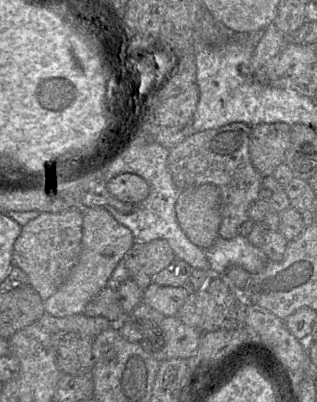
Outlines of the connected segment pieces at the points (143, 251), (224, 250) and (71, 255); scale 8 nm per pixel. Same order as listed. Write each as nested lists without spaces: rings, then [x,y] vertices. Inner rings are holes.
[[[164,239],[149,242],[137,242],[123,258],[130,279],[144,291],[152,282],[153,277],[169,266],[175,254],[169,243]]]
[[[240,234],[232,239],[218,237],[211,247],[204,250],[212,276],[223,276],[231,266],[240,266],[250,274],[255,274],[268,261],[261,247],[254,246]]]
[[[73,207],[60,212],[40,212],[21,227],[13,246],[12,261],[28,278],[43,301],[53,295],[66,280],[78,261],[82,241],[82,209]]]

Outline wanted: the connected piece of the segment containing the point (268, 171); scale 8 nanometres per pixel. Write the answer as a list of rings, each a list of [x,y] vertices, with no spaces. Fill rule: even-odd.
[[[266,123],[251,127],[250,157],[262,177],[272,176],[276,167],[285,161],[290,141],[291,126],[287,123]]]

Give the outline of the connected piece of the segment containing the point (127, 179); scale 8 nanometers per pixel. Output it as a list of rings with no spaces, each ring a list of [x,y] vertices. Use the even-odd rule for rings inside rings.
[[[121,173],[106,183],[107,190],[116,199],[137,205],[149,194],[144,178],[133,173]]]

